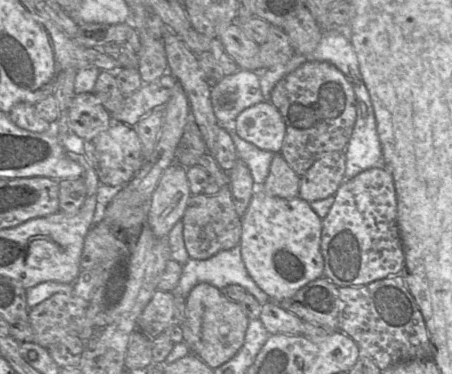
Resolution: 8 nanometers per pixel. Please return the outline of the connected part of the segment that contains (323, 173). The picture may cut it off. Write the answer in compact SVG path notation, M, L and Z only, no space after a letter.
M345 151L324 153L301 176L299 198L313 202L334 196L343 183L345 170Z

